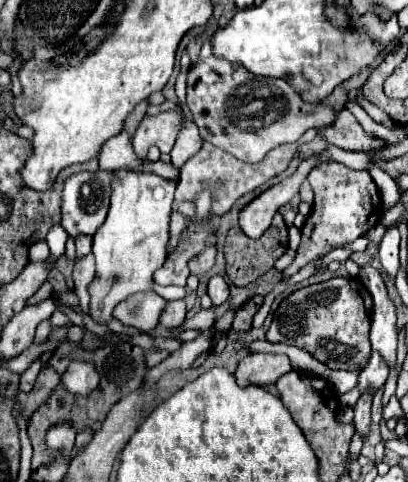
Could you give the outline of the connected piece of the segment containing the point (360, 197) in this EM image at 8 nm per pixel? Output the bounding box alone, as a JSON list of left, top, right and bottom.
[283,163,383,277]

